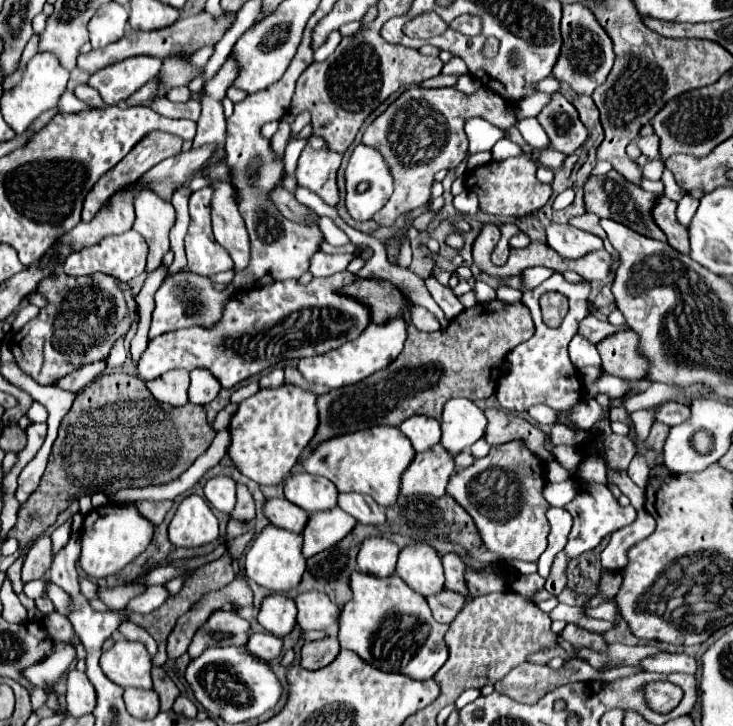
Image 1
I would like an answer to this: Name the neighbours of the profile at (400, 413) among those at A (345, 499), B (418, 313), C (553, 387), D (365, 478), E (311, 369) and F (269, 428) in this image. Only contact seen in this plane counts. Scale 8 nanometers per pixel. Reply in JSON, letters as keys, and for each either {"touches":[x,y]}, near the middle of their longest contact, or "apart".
{"A":"apart","B":{"touches":[423,330]},"C":{"touches":[524,340]},"D":{"touches":[351,432]},"E":{"touches":[378,370]},"F":{"touches":[317,425]}}

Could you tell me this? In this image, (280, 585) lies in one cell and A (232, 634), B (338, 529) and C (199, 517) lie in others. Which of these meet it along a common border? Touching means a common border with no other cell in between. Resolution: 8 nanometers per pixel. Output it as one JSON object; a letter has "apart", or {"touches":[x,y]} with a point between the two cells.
{"A":"apart","B":{"touches":[300,546]},"C":"apart"}

